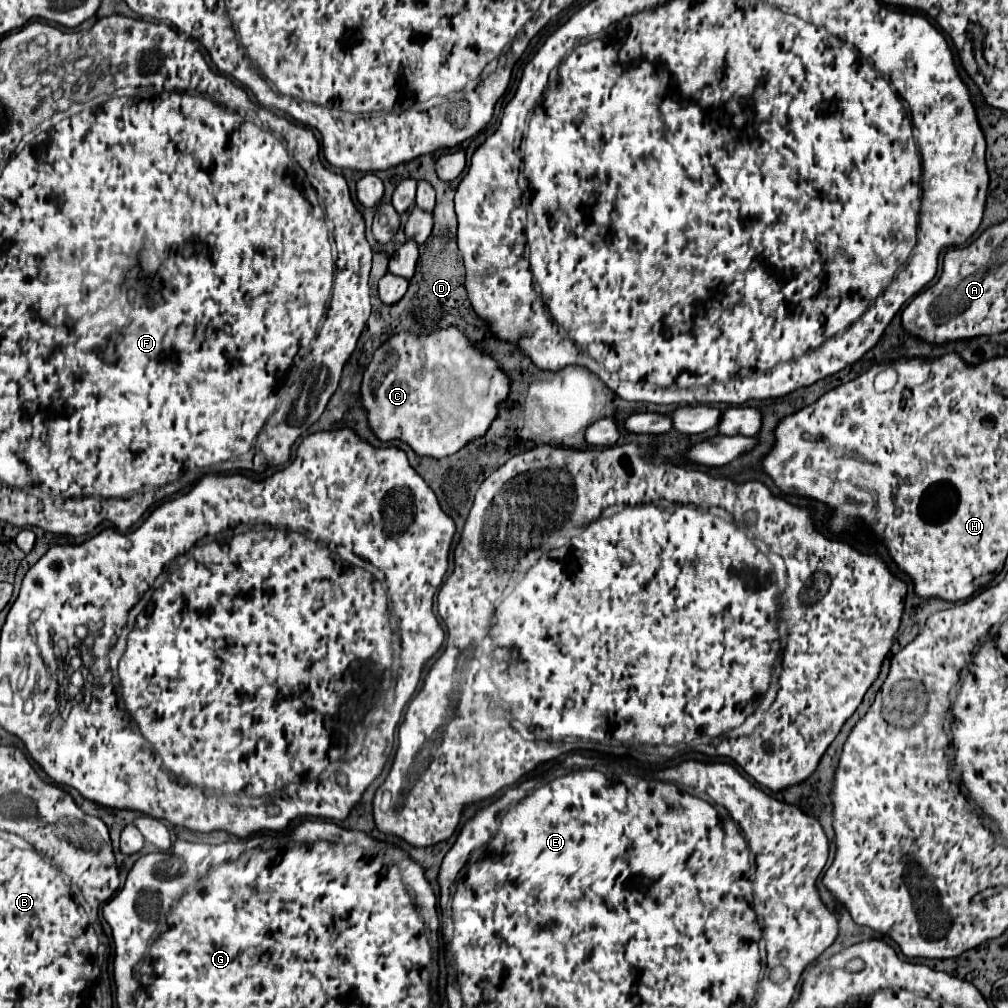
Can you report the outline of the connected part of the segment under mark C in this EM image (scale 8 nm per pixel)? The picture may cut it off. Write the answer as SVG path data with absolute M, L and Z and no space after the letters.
M457 328L427 336L399 332L381 346L361 384L369 426L379 440L403 440L415 454L443 458L487 432L497 404L509 394L509 378L497 362L481 354Z

